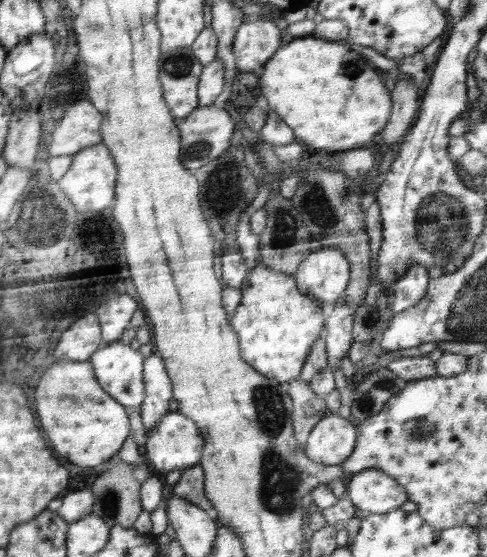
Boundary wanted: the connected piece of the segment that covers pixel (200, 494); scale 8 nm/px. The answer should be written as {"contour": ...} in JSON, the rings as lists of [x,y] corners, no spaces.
{"contour":[[[201,465],[189,467],[183,470],[180,480],[167,486],[167,493],[181,495],[188,499],[190,503],[197,504],[198,507],[212,513],[211,501],[208,501],[204,491],[204,470]]]}

